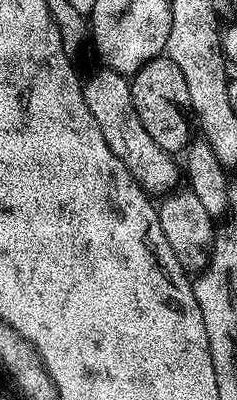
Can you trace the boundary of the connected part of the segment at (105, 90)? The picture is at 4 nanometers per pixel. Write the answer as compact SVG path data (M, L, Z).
M106 68L98 69L88 78L86 75L83 95L85 104L89 104L89 112L93 112L93 120L97 120L97 128L101 128L101 136L105 136L105 144L109 144L109 152L113 152L113 156L117 156L117 160L129 168L131 175L144 190L168 191L176 185L178 176L181 176L180 167L175 167L176 159L163 150L161 144L149 136L149 132L145 132L145 124L141 124L141 116L137 116L137 108L133 104L128 75Z

